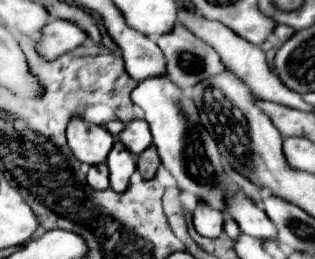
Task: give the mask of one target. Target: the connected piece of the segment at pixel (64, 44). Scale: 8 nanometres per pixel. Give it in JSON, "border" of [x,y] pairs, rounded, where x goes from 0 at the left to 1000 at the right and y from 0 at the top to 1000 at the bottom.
{"border":[[[165,77],[133,108],[133,147],[114,162],[114,201],[140,232],[178,232],[184,216],[235,193],[273,154],[241,93],[210,77]]]}

